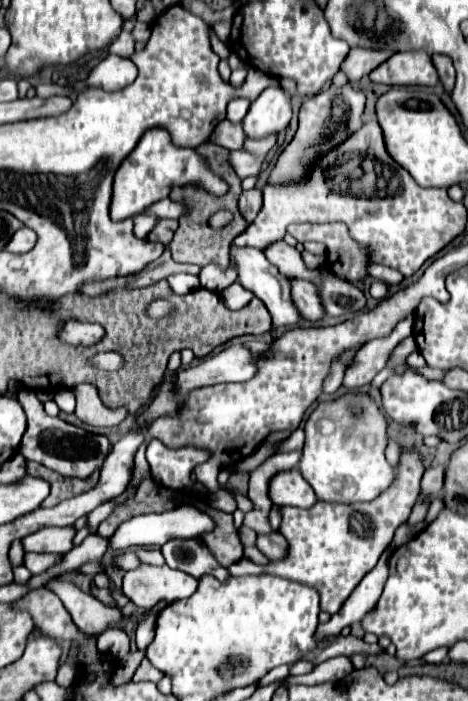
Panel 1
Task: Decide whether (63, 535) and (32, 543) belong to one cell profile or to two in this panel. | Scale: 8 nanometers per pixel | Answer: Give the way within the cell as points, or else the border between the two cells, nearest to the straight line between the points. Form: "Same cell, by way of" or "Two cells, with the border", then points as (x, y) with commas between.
Same cell, by way of (47, 534)

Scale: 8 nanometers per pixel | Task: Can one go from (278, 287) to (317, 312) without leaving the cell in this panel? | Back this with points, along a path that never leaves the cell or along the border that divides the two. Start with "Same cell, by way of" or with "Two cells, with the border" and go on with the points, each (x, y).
Two cells, with the border (287, 278), (290, 283), (290, 296), (292, 297), (292, 302), (294, 303), (296, 310), (298, 310), (298, 312), (301, 314), (301, 318)

